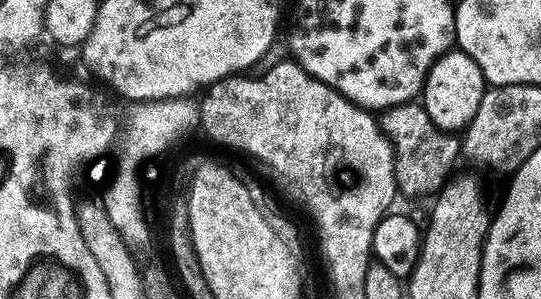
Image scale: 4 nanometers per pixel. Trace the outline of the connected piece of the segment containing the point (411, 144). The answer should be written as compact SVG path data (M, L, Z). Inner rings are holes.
M417 101L390 106L381 111L377 119L382 133L390 139L390 145L394 148L394 175L398 194L411 194L414 200L437 195L455 173L454 161L460 158L459 139L440 132L438 125L428 116L426 107Z

